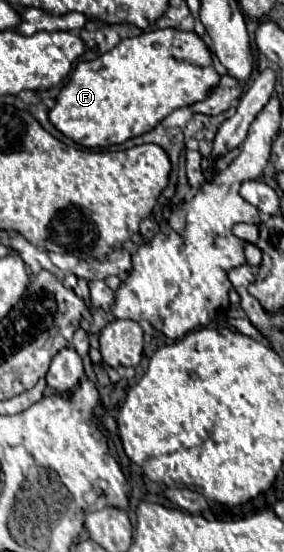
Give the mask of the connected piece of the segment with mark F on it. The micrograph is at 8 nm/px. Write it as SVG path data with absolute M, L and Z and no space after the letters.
M156 29L120 41L98 59L78 61L48 119L82 147L110 147L154 129L174 109L202 101L218 81L212 53L196 33Z

